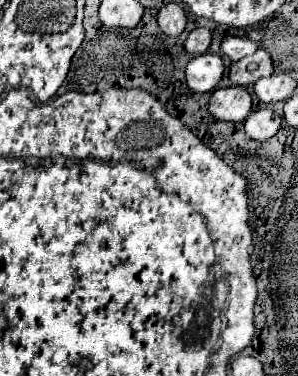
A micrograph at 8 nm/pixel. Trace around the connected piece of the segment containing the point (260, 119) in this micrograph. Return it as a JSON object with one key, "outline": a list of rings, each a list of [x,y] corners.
{"outline":[[[259,108],[251,112],[245,120],[245,132],[251,140],[267,140],[275,136],[281,126],[281,116],[275,114],[271,108]]]}

